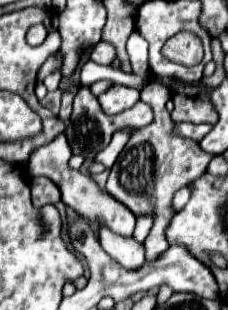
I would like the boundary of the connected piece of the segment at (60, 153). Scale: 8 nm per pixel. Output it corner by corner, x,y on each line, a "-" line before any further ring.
65,134
55,136
55,140
39,146
35,152
31,152
29,156
29,172
31,174
41,174
51,178
59,190
61,190
61,198
67,206
71,206
79,216
87,218
87,220
95,220
95,222
103,222
107,224
115,234
121,236
133,236
133,228
135,228
135,214
129,212
127,206
123,206
121,202
117,202
115,198
111,198
107,192
103,192
93,180
91,176
81,174
79,170
69,168
69,160
72,157
72,150
67,144

